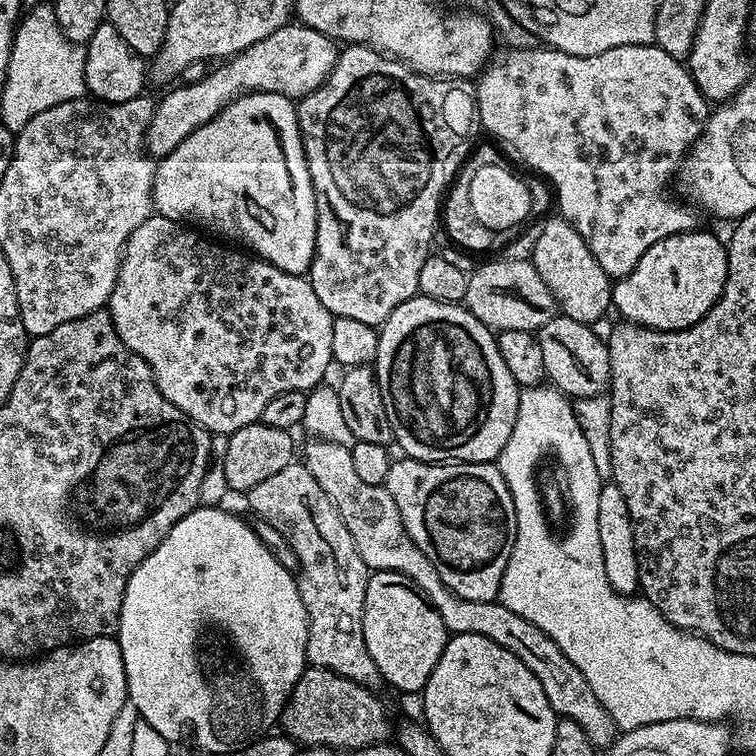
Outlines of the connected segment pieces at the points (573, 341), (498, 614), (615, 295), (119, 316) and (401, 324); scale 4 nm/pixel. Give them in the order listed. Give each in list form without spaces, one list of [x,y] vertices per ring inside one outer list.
[[[563,314],[550,318],[550,322],[538,330],[545,377],[551,387],[560,389],[569,398],[585,400],[601,395],[609,387],[610,354],[605,337],[596,336],[596,330],[591,324],[574,322],[574,318]]]
[[[315,438],[307,441],[304,448],[302,463],[308,467],[310,474],[318,478],[318,486],[326,490],[330,502],[338,510],[342,522],[346,522],[346,530],[350,530],[350,538],[354,538],[354,546],[366,562],[366,566],[372,572],[397,572],[424,593],[425,598],[438,610],[442,622],[452,634],[482,634],[482,638],[490,638],[490,642],[498,642],[510,654],[522,658],[526,666],[542,682],[542,690],[546,690],[546,698],[550,698],[550,706],[556,712],[557,717],[578,722],[582,730],[586,730],[586,738],[603,750],[616,739],[618,729],[610,714],[594,698],[594,690],[582,678],[582,670],[558,650],[558,646],[538,626],[526,622],[514,610],[500,604],[499,599],[486,602],[474,602],[466,598],[458,598],[438,578],[438,570],[422,550],[406,534],[406,526],[402,526],[402,514],[398,514],[398,506],[394,506],[394,498],[390,498],[387,487],[384,484],[371,484],[366,482],[354,471],[354,458],[352,449],[346,446],[338,446],[338,442],[318,440]]]
[[[693,230],[662,238],[638,258],[638,266],[630,270],[628,276],[619,277],[612,286],[612,308],[620,311],[629,324],[646,326],[654,330],[669,332],[694,326],[718,302],[726,286],[728,273],[728,250],[723,239],[719,240],[712,232]]]
[[[153,214],[150,218],[146,218],[146,222],[142,222],[142,226],[138,226],[138,230],[134,230],[134,234],[126,242],[118,278],[114,284],[112,297],[108,299],[106,311],[112,316],[118,338],[122,338],[122,342],[126,342],[126,346],[130,346],[130,350],[134,350],[134,354],[138,354],[138,358],[142,358],[146,362],[146,366],[150,366],[158,390],[162,390],[162,394],[167,400],[174,402],[174,406],[178,406],[178,410],[182,410],[182,414],[186,414],[195,424],[201,424],[208,433],[231,434],[242,430],[242,426],[257,423],[262,409],[269,404],[270,398],[287,392],[309,393],[323,381],[320,379],[327,374],[328,367],[333,367],[334,364],[330,350],[334,318],[330,314],[330,310],[326,310],[326,306],[322,306],[318,294],[314,294],[311,279],[286,274],[282,270],[278,270],[278,266],[261,260],[255,255],[245,254],[235,247],[225,246],[223,243],[213,242],[211,239],[203,240],[203,238],[208,239],[199,231],[165,216]]]
[[[419,294],[411,296],[386,322],[379,325],[378,354],[374,361],[376,377],[390,414],[392,439],[409,460],[491,464],[499,461],[502,446],[514,430],[522,391],[514,374],[506,370],[496,336],[474,314],[460,304],[434,302]]]

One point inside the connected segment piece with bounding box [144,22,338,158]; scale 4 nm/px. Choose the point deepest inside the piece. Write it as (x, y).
(293, 61)

